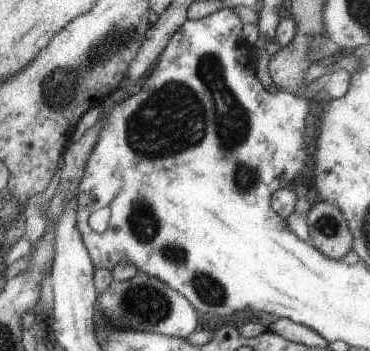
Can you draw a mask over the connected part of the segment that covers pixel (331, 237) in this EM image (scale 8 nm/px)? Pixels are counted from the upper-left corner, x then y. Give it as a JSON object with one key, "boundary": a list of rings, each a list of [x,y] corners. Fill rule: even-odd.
{"boundary":[[[318,202],[307,215],[309,243],[324,256],[342,259],[351,250],[353,236],[342,209],[333,202]]]}

